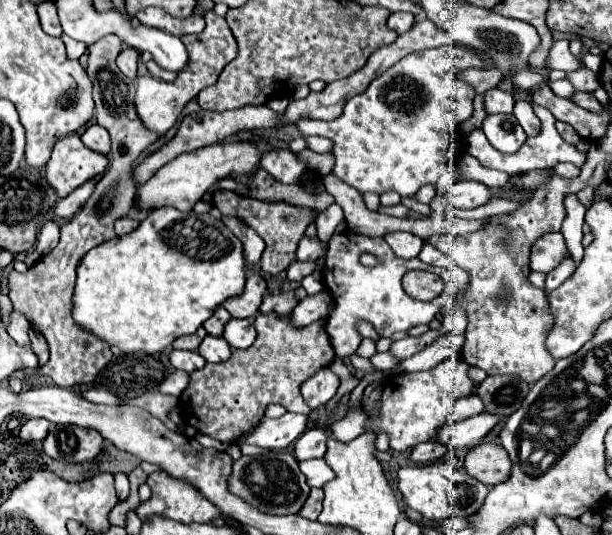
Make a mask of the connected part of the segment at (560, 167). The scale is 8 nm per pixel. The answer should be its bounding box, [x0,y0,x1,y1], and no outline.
[554,163,580,179]

